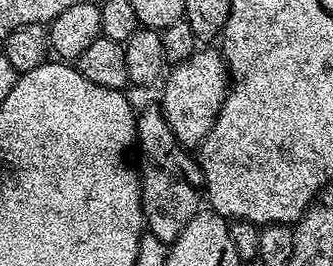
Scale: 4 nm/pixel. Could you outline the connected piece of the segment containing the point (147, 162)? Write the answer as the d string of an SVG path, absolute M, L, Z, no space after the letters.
M158 107L147 108L144 112L142 109L138 113L135 143L137 156L139 152L137 171L146 231L170 245L181 234L181 230L189 226L189 218L193 218L201 210L203 171L199 168L198 159L177 142L173 130L169 130L169 122L165 122Z

